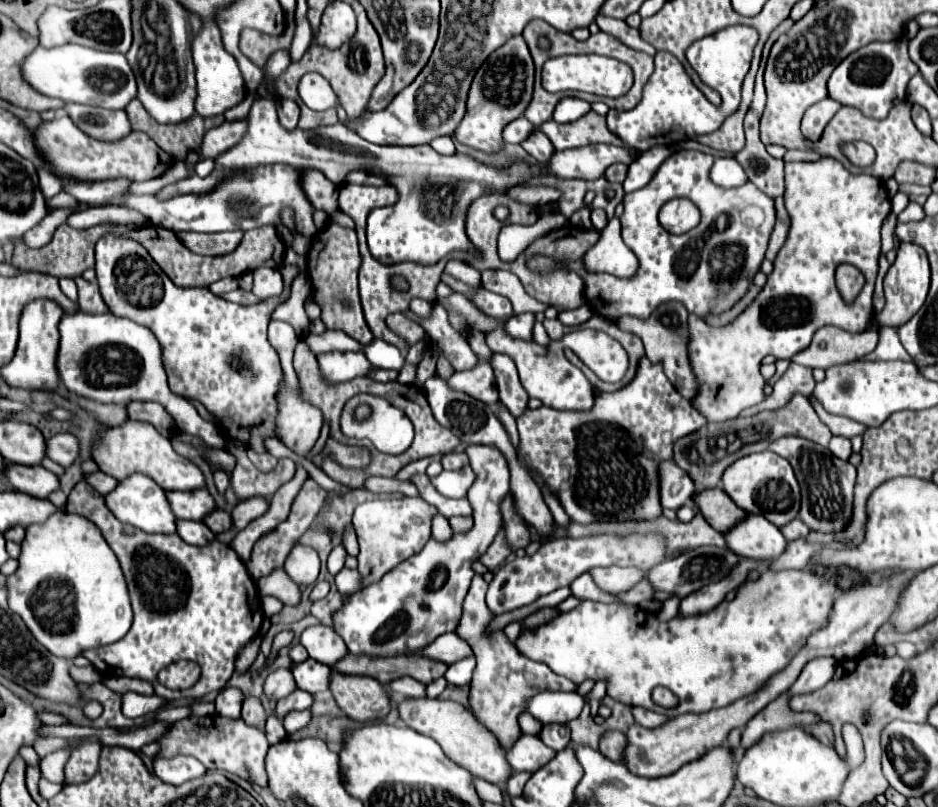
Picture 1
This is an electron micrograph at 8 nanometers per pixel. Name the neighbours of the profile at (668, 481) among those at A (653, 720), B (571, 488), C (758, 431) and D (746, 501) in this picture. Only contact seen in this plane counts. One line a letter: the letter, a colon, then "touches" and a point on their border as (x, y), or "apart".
A: apart
B: touches (659, 480)
C: touches (686, 474)
D: apart

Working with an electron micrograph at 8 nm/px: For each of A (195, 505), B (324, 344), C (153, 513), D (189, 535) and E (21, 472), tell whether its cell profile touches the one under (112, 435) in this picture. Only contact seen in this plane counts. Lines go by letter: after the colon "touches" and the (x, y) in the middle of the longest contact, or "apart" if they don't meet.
A: touches (184, 490)
B: apart
C: touches (146, 476)
D: apart
E: apart

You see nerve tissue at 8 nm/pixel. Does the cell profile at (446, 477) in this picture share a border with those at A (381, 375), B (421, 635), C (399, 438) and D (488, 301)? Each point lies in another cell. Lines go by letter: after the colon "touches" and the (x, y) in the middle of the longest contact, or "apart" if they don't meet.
A: apart
B: touches (474, 481)
C: apart
D: apart

